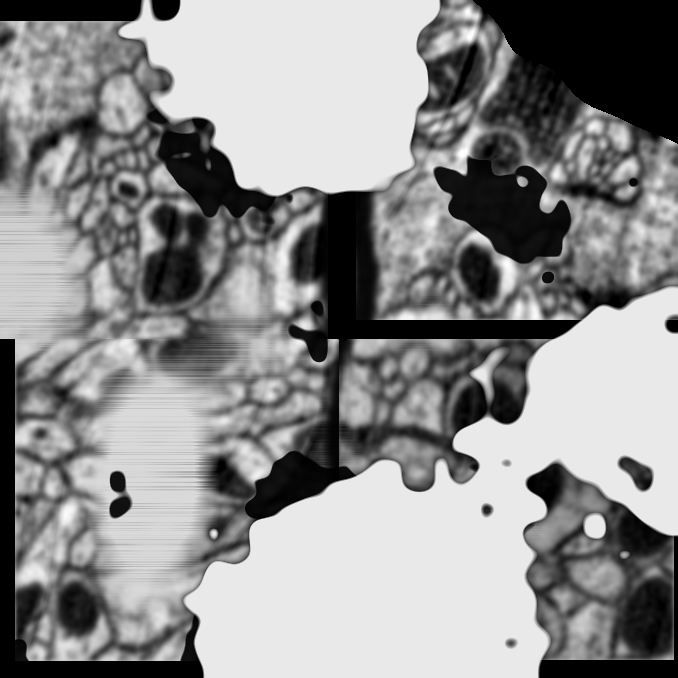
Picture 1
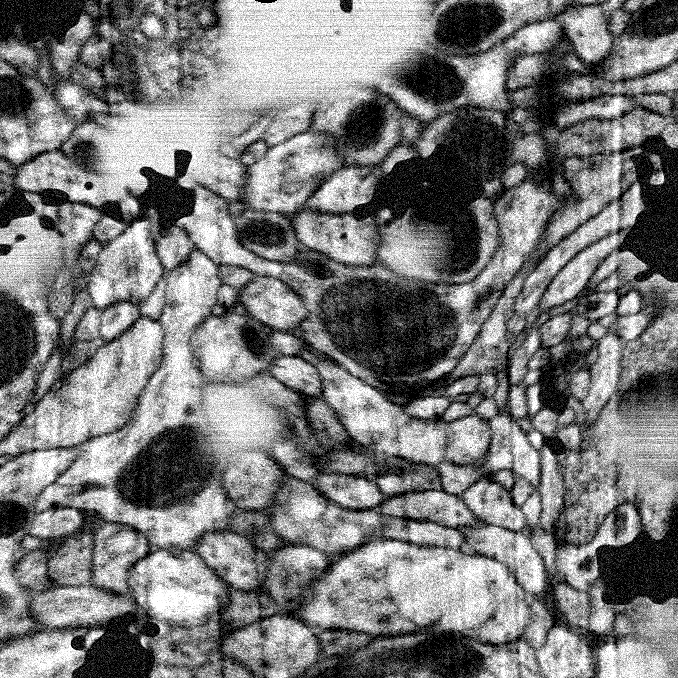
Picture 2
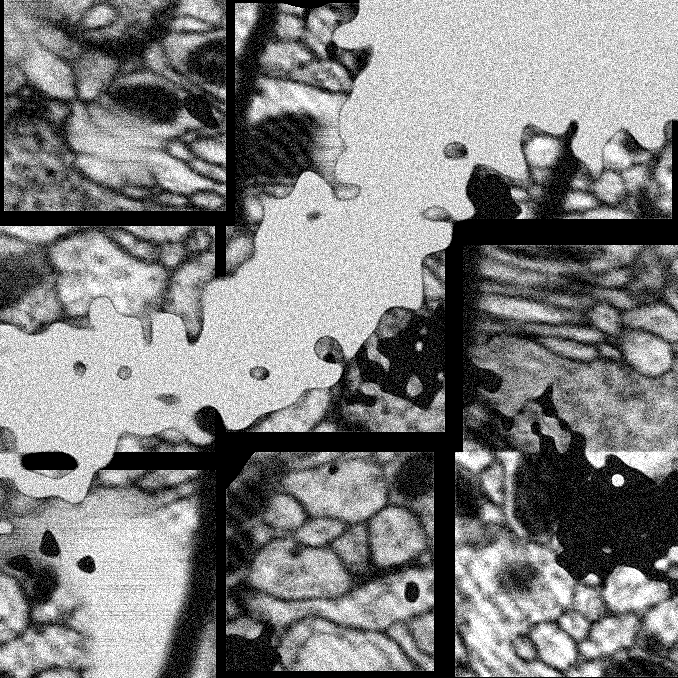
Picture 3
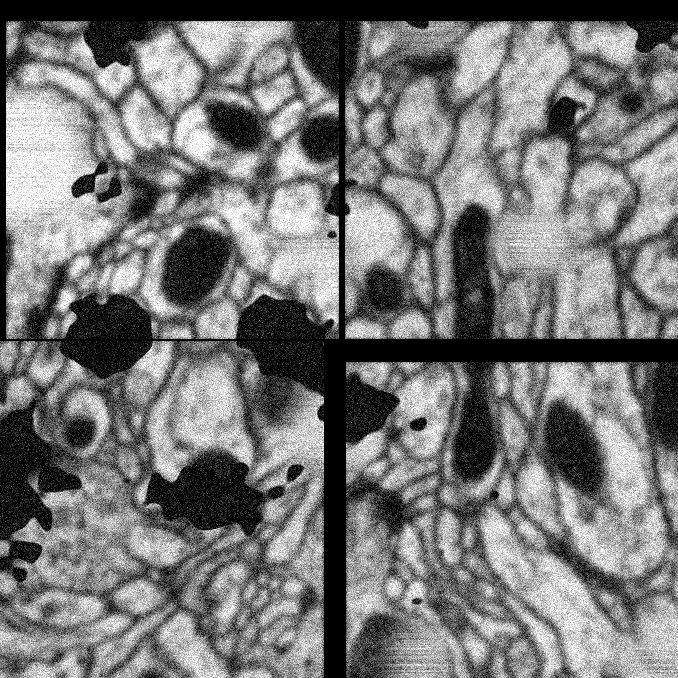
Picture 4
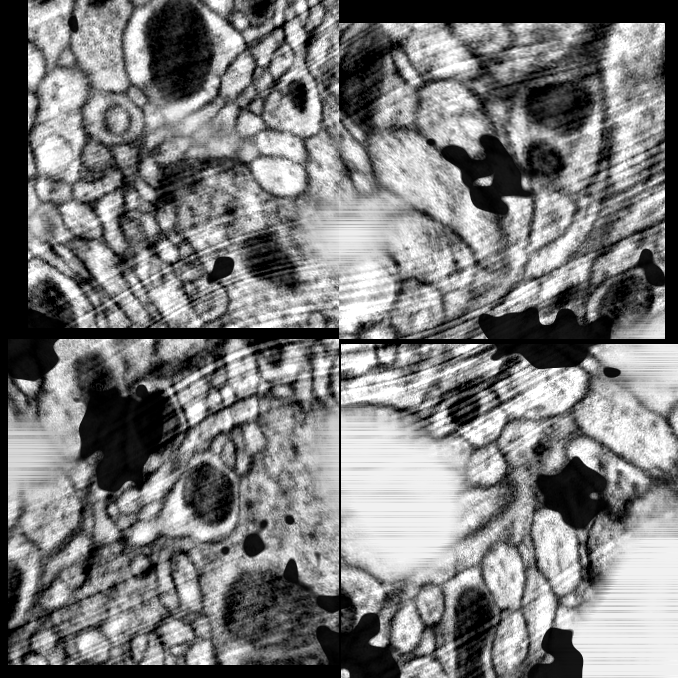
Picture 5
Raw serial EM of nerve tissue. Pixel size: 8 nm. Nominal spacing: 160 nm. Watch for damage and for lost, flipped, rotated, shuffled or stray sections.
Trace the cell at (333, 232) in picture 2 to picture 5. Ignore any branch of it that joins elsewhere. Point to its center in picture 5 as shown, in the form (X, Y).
(510, 643)

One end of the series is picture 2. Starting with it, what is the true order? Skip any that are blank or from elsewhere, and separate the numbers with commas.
2, 4, 3, 1, 5

